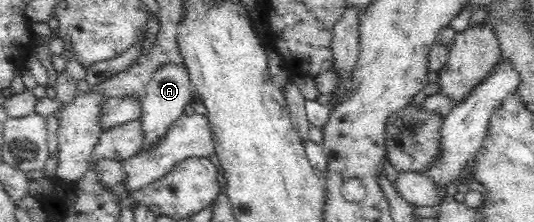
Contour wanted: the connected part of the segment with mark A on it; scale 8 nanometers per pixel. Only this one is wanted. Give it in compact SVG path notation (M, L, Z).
M175 64L161 66L147 83L145 96L140 101L143 137L141 149L152 149L153 145L163 142L163 138L169 132L173 122L176 122L184 114L185 106L191 104L195 99L195 91L184 66L176 66Z

